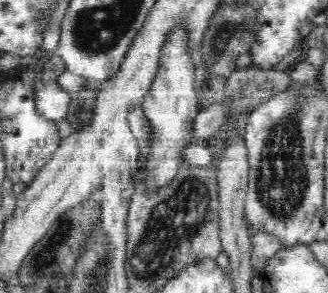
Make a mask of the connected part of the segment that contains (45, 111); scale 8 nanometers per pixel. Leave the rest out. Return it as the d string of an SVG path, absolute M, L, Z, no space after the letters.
M56 82L36 85L36 110L46 119L57 123L66 118L73 97Z

